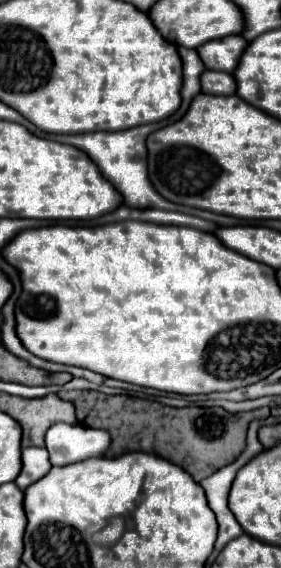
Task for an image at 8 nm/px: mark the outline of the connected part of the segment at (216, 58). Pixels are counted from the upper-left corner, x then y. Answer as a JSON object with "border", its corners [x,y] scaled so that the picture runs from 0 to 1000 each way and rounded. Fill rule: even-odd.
{"border":[[[804,63],[797,70],[747,70],[705,85],[705,95],[740,123],[826,130],[883,74],[861,63]]]}

